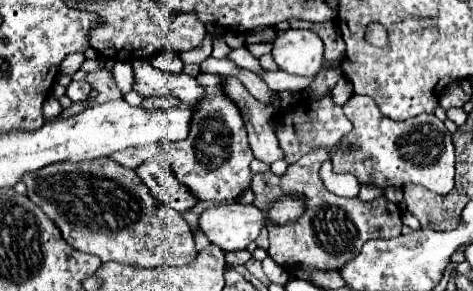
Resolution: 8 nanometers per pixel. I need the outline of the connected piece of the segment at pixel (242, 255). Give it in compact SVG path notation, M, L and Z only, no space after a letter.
M238 250L238 252L228 252L228 254L226 254L228 266L240 266L240 264L246 264L250 258L252 258L252 254L250 254L248 250Z

